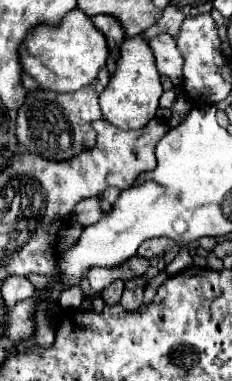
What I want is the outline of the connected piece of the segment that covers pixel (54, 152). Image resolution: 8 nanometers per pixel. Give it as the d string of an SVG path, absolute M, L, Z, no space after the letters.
M102 68L98 72L98 78L72 94L56 94L46 90L34 90L26 96L24 104L18 108L18 120L16 120L16 136L18 142L38 156L44 156L48 160L70 160L72 156L80 154L82 150L92 148L96 142L96 132L92 130L92 120L102 118L100 106L98 106L98 94L102 90L102 84L108 84L108 70Z

